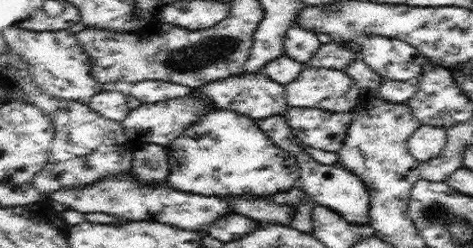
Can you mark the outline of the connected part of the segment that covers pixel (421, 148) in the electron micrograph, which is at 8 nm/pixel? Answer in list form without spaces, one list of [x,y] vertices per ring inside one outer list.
[[[432,125],[418,127],[416,134],[410,139],[410,148],[420,163],[437,158],[448,146],[448,132]]]

